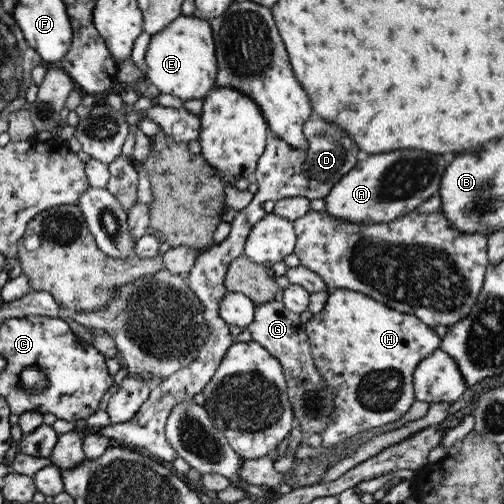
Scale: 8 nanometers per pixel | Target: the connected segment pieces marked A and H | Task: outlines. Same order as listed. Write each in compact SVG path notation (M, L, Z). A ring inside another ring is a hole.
M400 150L362 156L356 166L323 198L326 212L334 218L361 225L389 223L407 212L416 211L432 195L438 195L444 168L444 156L424 150Z
M345 289L328 293L325 308L305 322L305 332L311 344L315 370L327 386L335 388L334 416L319 432L324 447L337 446L358 432L401 419L416 400L413 385L416 367L428 355L439 350L441 342L434 328L416 316L397 312L360 292Z

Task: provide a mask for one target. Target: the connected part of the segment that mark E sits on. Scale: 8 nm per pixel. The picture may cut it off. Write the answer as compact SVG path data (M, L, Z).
M180 15L158 34L152 35L145 53L145 81L154 84L161 94L171 94L183 101L198 100L214 88L216 52L208 20L201 16Z

